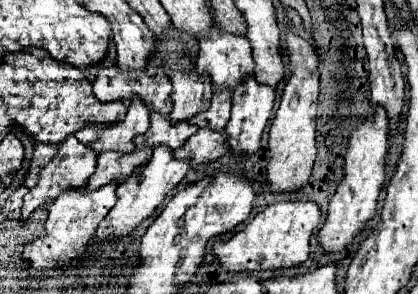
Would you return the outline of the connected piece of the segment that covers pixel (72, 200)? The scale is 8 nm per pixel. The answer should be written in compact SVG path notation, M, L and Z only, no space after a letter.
M107 184L95 192L85 192L85 188L73 188L63 192L59 200L55 200L49 206L47 210L49 214L45 220L45 236L31 242L25 250L25 260L29 260L29 268L35 270L35 272L29 272L29 278L49 278L53 276L55 268L67 268L81 258L95 228L113 208L117 200L115 190L117 190L117 184Z

